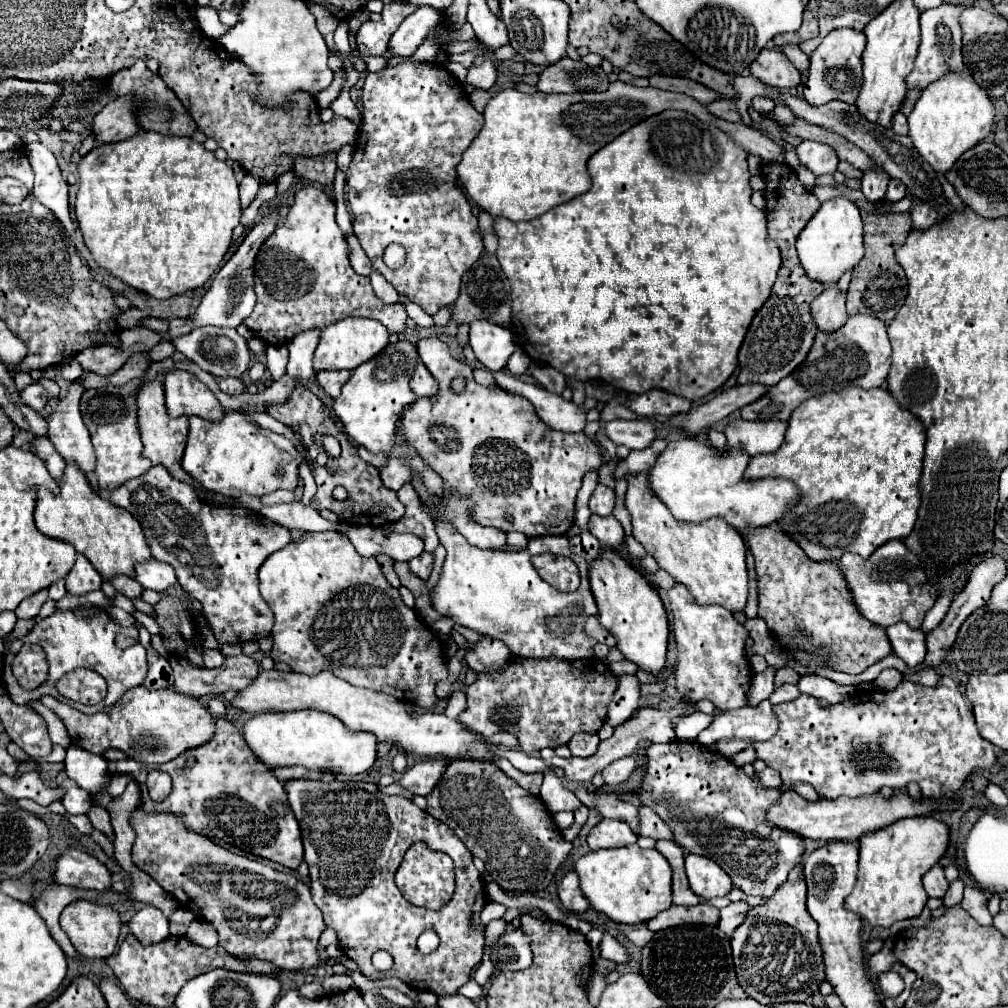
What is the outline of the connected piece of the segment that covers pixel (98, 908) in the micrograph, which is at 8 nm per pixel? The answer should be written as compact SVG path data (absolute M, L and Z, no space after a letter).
M76 899L64 907L64 911L60 915L60 925L82 957L86 957L86 959L108 959L116 951L122 923L120 923L120 915L110 905L98 905L92 901Z

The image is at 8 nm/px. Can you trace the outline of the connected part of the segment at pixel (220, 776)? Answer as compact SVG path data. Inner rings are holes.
M216 721L216 735L202 747L190 749L180 757L164 763L164 765L140 765L126 757L116 749L104 751L104 759L108 761L110 775L132 775L140 787L142 811L156 813L174 813L182 819L188 831L200 833L210 839L220 839L228 845L238 847L244 853L252 853L274 863L280 863L288 869L298 869L304 859L302 839L298 821L288 805L284 785L274 777L272 769L266 767L252 753L248 743L244 743L244 735L230 721ZM188 759L194 759L190 767L186 767ZM152 769L166 771L172 777L172 793L166 801L154 803L146 791L146 775Z

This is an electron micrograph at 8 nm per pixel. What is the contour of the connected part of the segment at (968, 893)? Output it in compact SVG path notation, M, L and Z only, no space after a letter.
M966 887L964 889L964 899L962 899L962 909L968 911L980 925L992 925L992 917L988 913L980 913L980 909L988 909L988 899L982 889L976 887Z

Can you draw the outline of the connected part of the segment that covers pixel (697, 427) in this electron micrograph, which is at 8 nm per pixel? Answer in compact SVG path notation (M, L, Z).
M748 383L748 385L734 387L734 389L726 389L726 391L718 393L714 399L710 399L708 403L690 409L690 413L682 413L682 415L672 417L668 423L674 427L682 427L688 433L698 433L704 427L742 409L744 405L758 401L770 389L772 389L770 385L762 385L762 383Z

